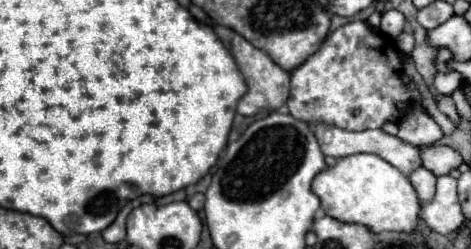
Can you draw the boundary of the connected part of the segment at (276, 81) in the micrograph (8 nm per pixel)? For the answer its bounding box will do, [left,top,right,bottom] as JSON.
[214,26,290,116]

